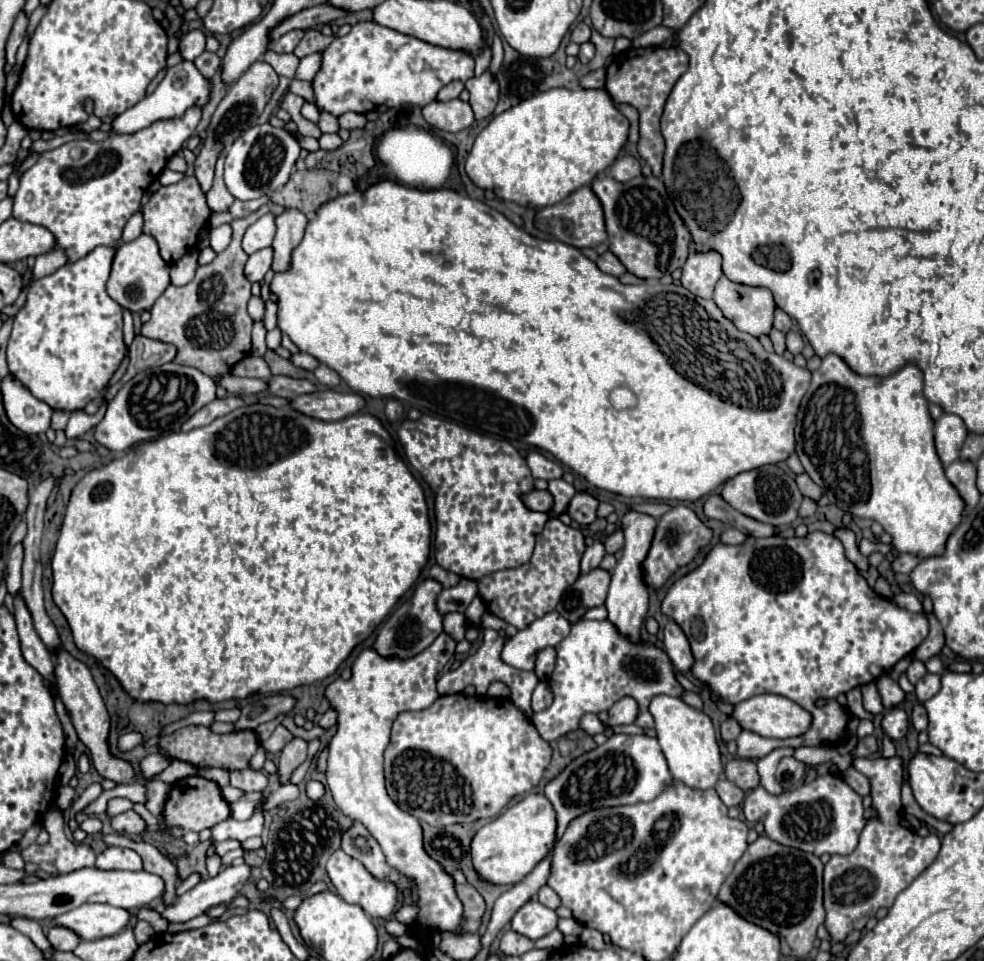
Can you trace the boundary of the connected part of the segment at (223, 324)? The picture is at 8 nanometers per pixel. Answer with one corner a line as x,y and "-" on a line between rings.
269,205
257,209
247,217
233,219
229,223
233,229
229,247
217,253
217,257
209,265
197,267
197,275
191,283
183,287
169,285
165,293
151,307
149,323
143,323
141,327
143,337
171,343
177,347
177,355
173,361
177,361
179,365
189,365
199,369
201,373
209,375
215,383
219,383
219,379
227,375
231,367
241,359
245,359
251,351
253,319
247,313
251,283
243,275
243,265
247,261
247,255
241,249
241,237
245,229
265,213
269,213

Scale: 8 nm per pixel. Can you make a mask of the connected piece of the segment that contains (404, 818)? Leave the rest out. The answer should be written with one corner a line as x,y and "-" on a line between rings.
447,633
437,639
413,659
383,657
373,647
359,653
353,663
351,679
335,679
325,689
325,697
337,711
337,733
329,743
327,785
335,799
335,805
353,821
359,821
381,845
387,863
401,875
411,877
419,891
419,915
425,927
437,931
455,931
461,923
461,901
453,891
453,879
443,867
429,859
423,849
423,835
419,821
401,811
385,791
383,779
383,751
389,745
391,725
403,711
423,711
437,697
437,675
455,655
455,639

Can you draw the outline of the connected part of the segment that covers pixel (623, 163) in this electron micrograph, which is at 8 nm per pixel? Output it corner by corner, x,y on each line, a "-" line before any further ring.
623,155
623,157
619,157
619,159
611,165
611,177
617,179
617,181
621,181
621,183
625,183
625,181
637,177
637,175
641,175
641,165
639,165
639,161
637,161
635,157
631,157
631,155

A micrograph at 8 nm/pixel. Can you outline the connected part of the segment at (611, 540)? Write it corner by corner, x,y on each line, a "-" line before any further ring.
619,529
619,531
615,531
613,535
607,537
605,549
607,549
607,553
617,553
621,547
623,547
623,531

